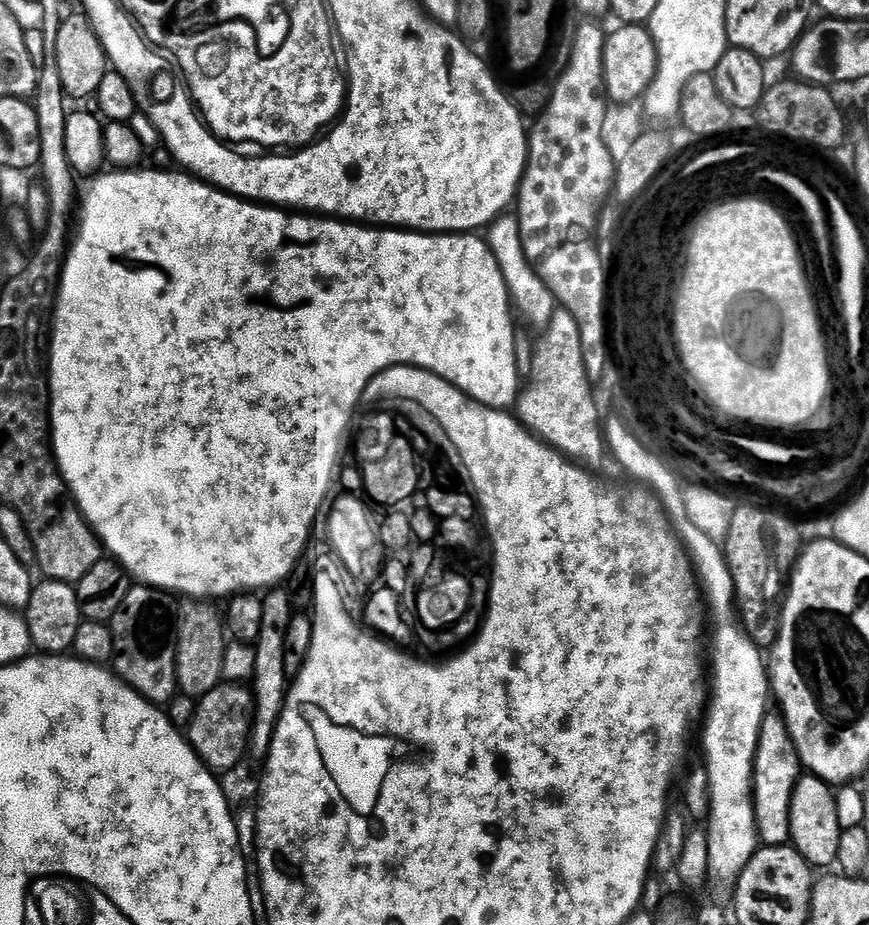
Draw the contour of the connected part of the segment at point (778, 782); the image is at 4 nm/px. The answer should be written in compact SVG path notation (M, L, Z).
M772 710L767 713L761 726L761 734L758 738L755 772L752 778L753 798L756 806L756 822L759 839L765 845L787 845L792 831L790 830L790 806L796 784L802 775L800 755L796 753L796 743L792 741L792 735L788 729L783 715L779 711Z

